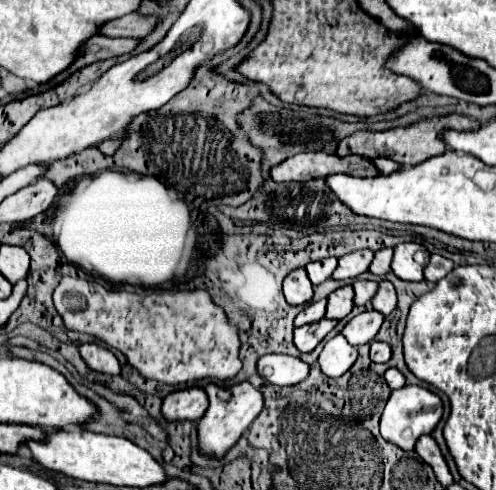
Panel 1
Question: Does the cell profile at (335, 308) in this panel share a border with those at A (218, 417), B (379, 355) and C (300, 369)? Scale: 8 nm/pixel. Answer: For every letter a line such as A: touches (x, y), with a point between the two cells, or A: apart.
A: apart
B: apart
C: apart

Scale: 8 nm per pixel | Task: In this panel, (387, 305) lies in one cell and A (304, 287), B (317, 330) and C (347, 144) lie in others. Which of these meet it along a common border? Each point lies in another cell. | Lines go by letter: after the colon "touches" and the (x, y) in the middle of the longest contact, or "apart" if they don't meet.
A: apart
B: apart
C: apart

